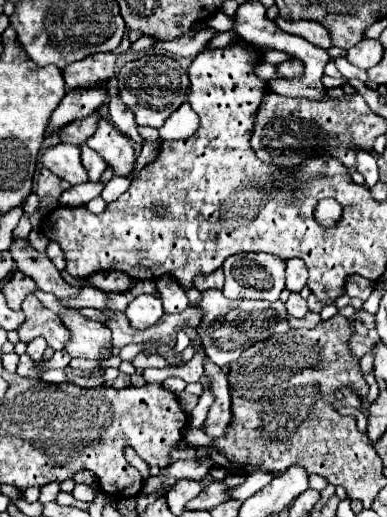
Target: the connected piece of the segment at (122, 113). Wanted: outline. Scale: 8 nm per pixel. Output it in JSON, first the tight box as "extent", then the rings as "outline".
{"extent":[108,96,144,146],"outline":[[[116,96],[116,98],[110,100],[108,110],[110,110],[110,120],[114,122],[114,126],[116,126],[122,134],[126,134],[128,138],[132,138],[134,142],[142,146],[144,140],[141,136],[138,136],[138,132],[136,132],[136,122],[134,122],[134,114],[126,108],[126,104],[122,104],[122,102],[118,100],[118,96]]]}

